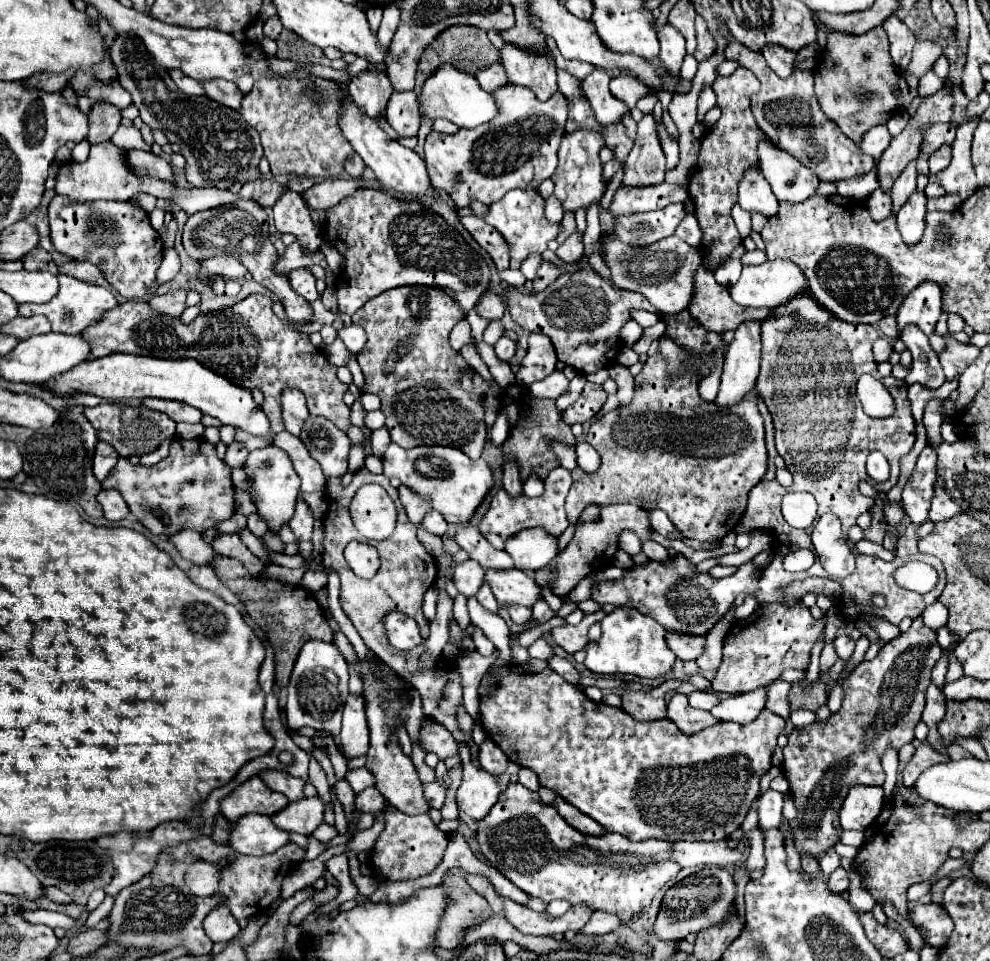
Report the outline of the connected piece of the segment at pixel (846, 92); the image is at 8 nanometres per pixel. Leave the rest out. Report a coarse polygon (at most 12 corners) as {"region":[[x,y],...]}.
{"region":[[882,27],[830,33],[814,69],[826,117],[860,143],[898,109]]}

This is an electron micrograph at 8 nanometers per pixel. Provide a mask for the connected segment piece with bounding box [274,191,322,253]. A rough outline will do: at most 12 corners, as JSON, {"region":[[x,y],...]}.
{"region":[[298,193],[274,205],[278,233],[296,237],[306,253],[318,251],[322,231]]}

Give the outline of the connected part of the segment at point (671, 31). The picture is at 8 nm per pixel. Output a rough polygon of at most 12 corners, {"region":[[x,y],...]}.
{"region":[[666,23],[658,31],[660,63],[672,75],[686,55],[682,33]]}

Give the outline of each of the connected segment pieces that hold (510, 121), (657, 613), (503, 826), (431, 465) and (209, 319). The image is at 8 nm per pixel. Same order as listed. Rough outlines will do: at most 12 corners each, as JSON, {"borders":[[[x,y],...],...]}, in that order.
{"borders":[[[494,93],[498,117],[426,139],[456,209],[538,189],[558,165],[568,101]],[[682,553],[594,585],[666,631],[706,635],[756,591],[756,567],[698,573]],[[510,783],[486,861],[546,903],[628,921],[680,865],[672,843],[582,835]],[[390,443],[384,475],[468,523],[492,467],[460,449]],[[252,293],[192,323],[126,301],[82,333],[92,357],[196,359],[264,393],[270,436],[280,395],[348,431],[348,385],[308,335]]]}

